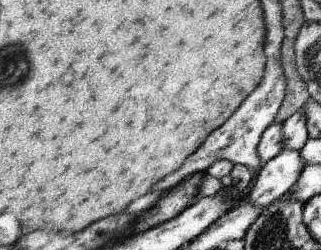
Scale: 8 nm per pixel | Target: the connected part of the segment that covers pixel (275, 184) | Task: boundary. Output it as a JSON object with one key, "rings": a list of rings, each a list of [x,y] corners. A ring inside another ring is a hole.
{"rings":[[[283,148],[278,156],[262,164],[245,199],[255,207],[268,207],[295,186],[304,164],[299,151]]]}

